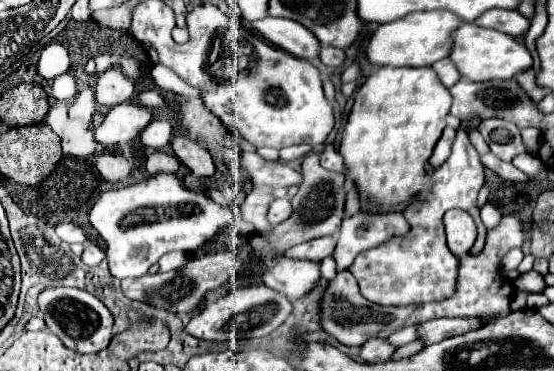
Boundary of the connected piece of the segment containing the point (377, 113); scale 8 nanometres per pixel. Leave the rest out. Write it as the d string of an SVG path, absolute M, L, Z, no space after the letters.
M379 66L365 80L365 84L355 94L355 104L349 112L345 130L339 142L339 154L345 162L345 178L351 180L369 206L379 208L381 212L391 210L393 206L405 204L419 194L429 194L429 180L425 164L433 154L433 148L445 128L445 118L451 108L449 90L439 84L439 78L431 68L391 68Z

